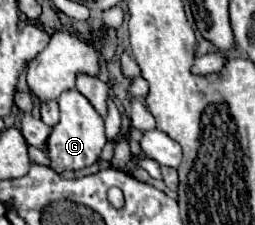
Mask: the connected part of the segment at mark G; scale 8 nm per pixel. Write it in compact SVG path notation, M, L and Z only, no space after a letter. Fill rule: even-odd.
M65 91L59 99L59 111L61 111L61 121L59 125L53 127L51 137L47 141L47 153L51 159L51 167L61 173L61 171L75 171L75 169L83 169L89 167L93 163L97 163L99 153L103 149L103 145L107 143L105 139L105 131L103 131L103 117L91 107L91 103L77 91Z

